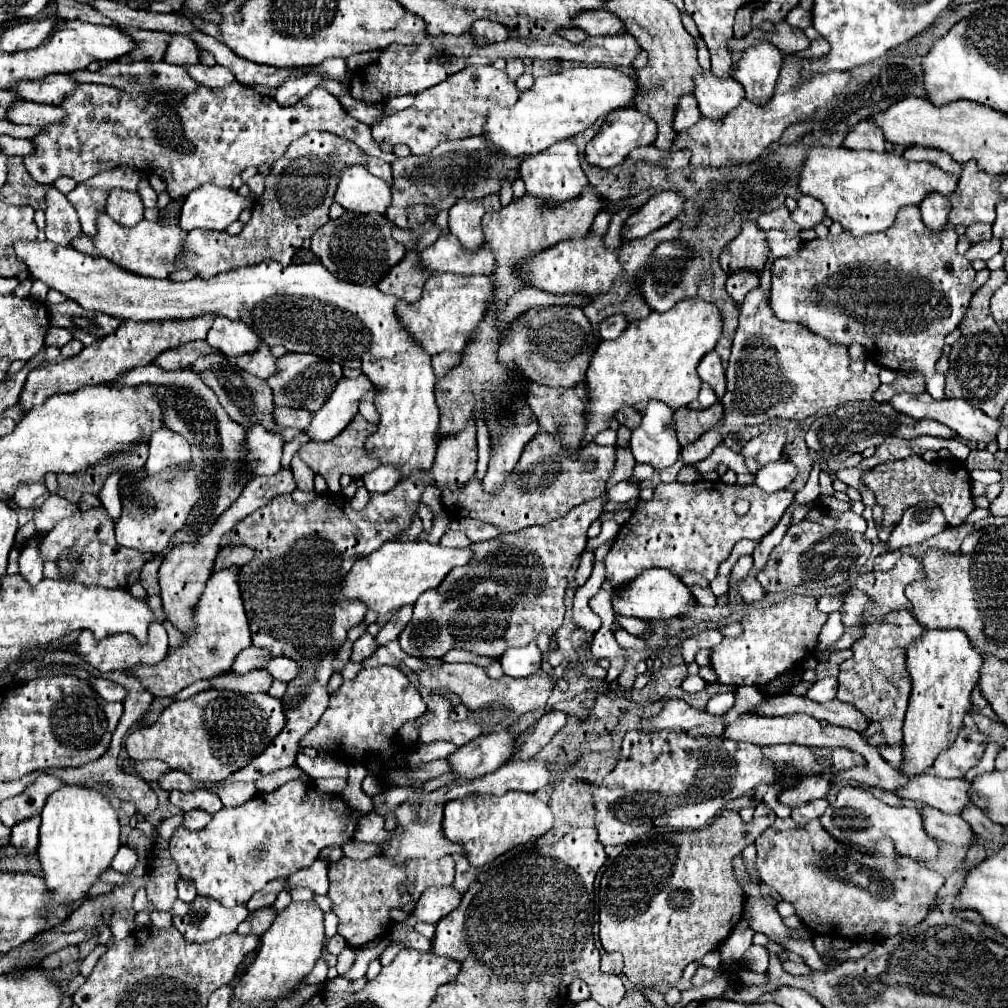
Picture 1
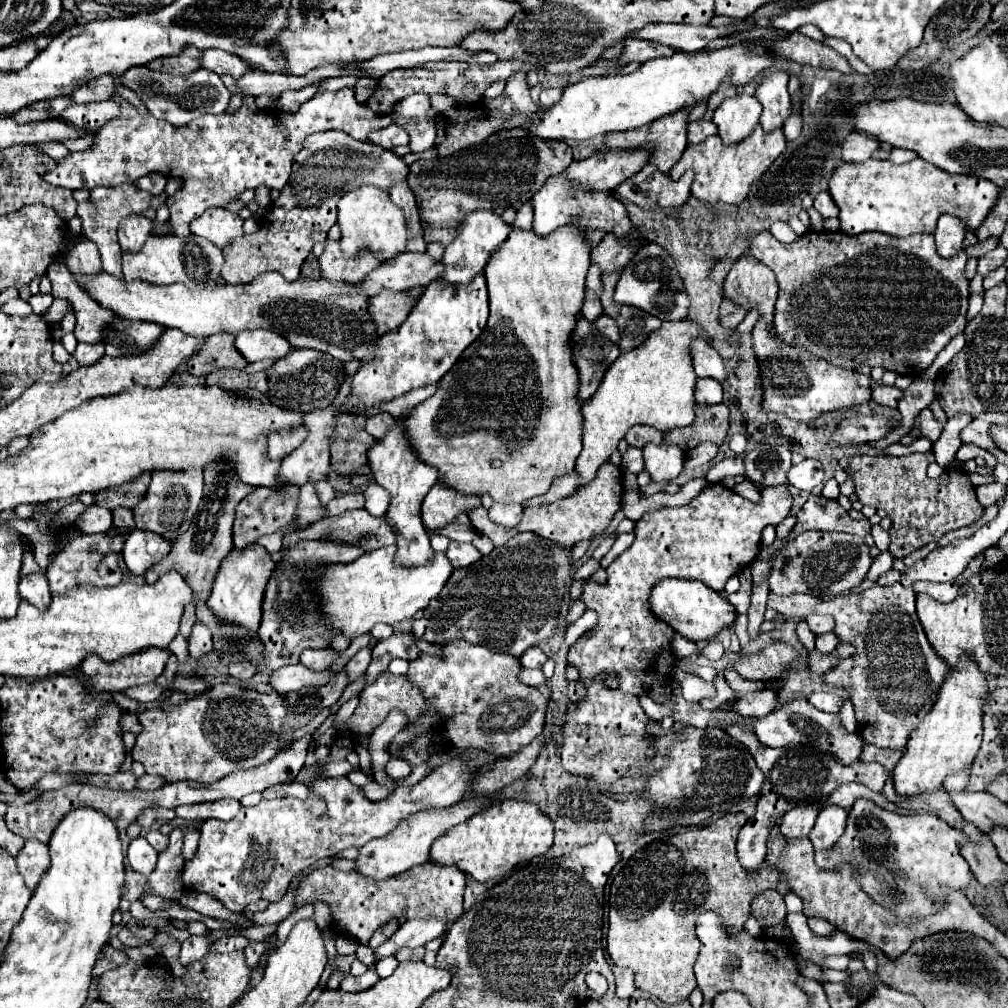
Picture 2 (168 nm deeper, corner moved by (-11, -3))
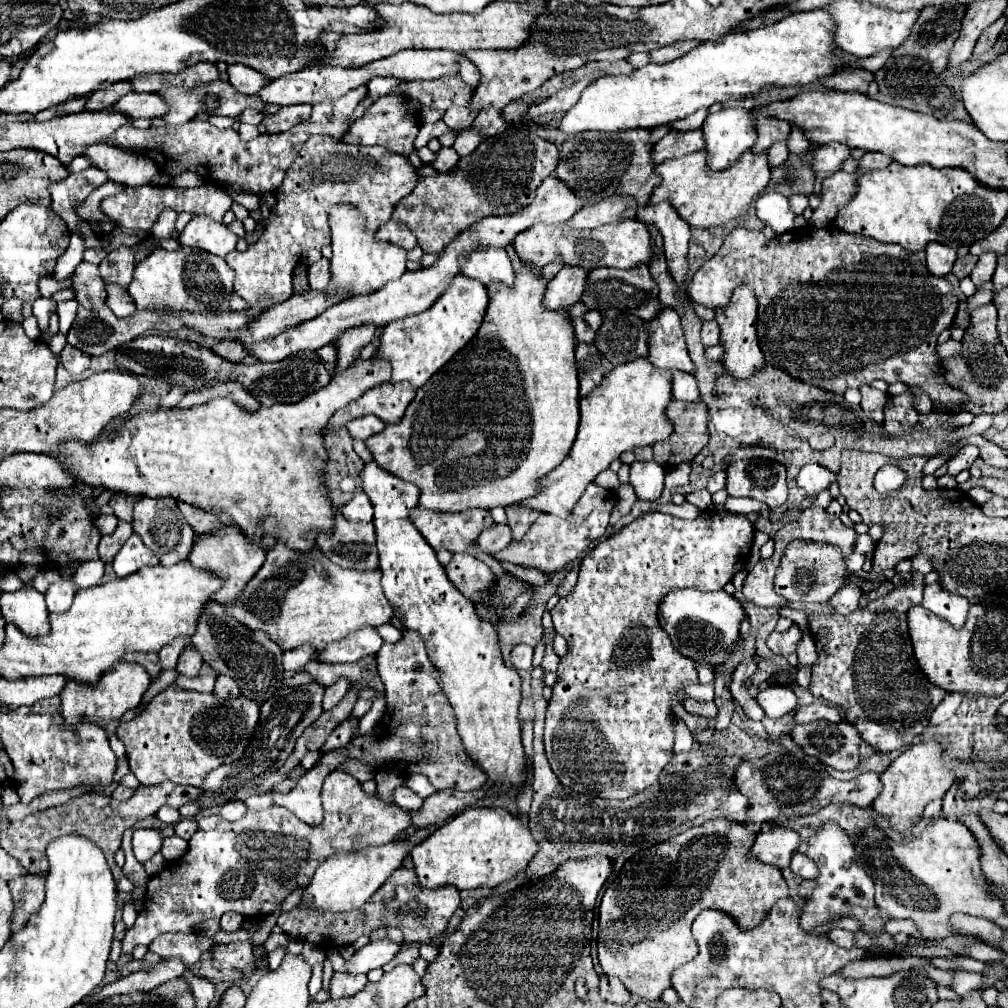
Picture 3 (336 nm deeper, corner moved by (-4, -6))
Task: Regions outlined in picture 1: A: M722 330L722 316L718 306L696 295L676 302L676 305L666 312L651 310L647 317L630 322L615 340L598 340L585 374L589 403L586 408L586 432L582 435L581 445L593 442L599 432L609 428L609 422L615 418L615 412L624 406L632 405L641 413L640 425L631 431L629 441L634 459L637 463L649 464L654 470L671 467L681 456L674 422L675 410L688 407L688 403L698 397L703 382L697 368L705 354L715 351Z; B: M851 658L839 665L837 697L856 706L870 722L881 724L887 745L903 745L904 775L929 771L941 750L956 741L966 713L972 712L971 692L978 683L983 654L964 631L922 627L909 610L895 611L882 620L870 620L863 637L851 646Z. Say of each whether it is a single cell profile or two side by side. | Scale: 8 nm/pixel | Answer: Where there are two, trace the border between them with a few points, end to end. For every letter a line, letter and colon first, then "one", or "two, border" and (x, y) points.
A: two, border (674, 410), (660, 399), (652, 398), (644, 406), (642, 413)
B: two, border (922, 627), (921, 634), (910, 641), (904, 648), (910, 693), (901, 727), (902, 743)

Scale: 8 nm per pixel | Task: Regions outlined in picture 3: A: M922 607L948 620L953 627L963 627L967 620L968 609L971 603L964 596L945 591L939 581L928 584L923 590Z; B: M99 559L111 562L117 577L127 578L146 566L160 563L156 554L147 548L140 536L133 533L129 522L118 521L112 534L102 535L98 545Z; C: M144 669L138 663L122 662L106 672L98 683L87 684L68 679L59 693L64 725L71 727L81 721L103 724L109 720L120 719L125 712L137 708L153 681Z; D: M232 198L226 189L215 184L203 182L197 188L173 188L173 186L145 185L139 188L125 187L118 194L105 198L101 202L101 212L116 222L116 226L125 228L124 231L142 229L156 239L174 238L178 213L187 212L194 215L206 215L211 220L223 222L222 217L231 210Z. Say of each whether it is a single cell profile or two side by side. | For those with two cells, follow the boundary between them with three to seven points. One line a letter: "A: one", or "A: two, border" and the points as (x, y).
A: one
B: two, border (133, 533), (118, 549), (111, 562)
C: one
D: two, border (177, 213), (171, 207), (166, 208), (151, 226), (150, 233)

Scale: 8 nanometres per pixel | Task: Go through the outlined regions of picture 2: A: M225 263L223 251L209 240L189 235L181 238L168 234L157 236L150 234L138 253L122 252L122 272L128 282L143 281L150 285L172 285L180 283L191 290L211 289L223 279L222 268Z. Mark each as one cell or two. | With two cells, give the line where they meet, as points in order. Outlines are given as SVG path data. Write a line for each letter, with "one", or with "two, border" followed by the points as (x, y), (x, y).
A: one

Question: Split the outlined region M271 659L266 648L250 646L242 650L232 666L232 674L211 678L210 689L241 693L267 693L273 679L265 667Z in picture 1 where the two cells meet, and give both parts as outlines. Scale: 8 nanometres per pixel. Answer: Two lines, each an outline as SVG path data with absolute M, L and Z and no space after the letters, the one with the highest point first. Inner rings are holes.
M254 645L250 646L238 654L232 666L232 672L244 675L254 670L265 669L270 659L270 650Z
M266 669L254 670L248 674L226 674L211 678L210 689L230 690L241 693L267 693L273 679L269 677Z

